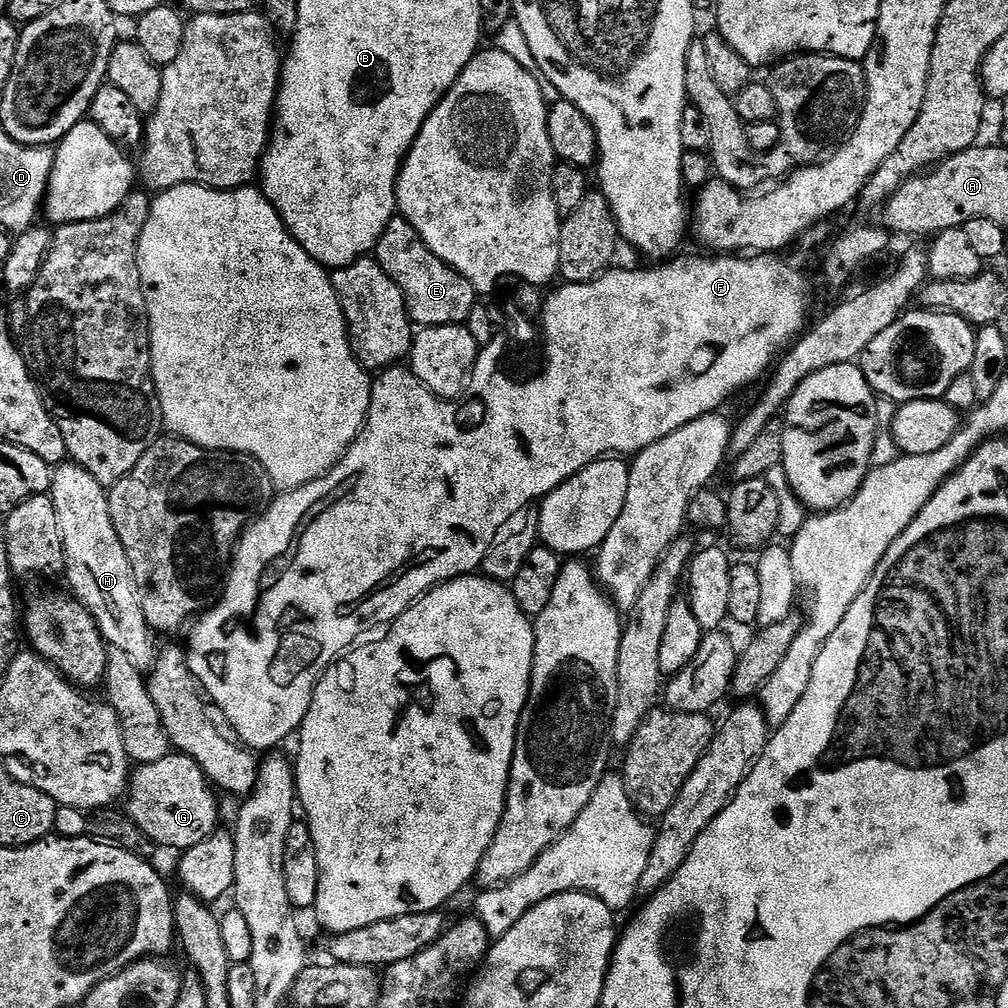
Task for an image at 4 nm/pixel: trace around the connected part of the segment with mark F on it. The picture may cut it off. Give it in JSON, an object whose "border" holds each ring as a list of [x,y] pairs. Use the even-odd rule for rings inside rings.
{"border":[[[720,254],[712,258],[716,260],[703,260],[700,256],[692,256],[689,260],[680,259],[652,266],[656,268],[640,268],[637,272],[631,272],[628,268],[620,268],[617,272],[609,270],[588,284],[564,282],[557,292],[547,293],[543,301],[542,352],[543,355],[544,352],[548,355],[548,362],[543,365],[543,372],[524,382],[528,384],[521,388],[515,388],[511,379],[501,377],[497,361],[498,342],[495,338],[479,349],[476,364],[472,367],[470,383],[466,388],[468,401],[457,412],[457,405],[453,401],[441,400],[439,396],[435,396],[407,367],[385,368],[373,379],[370,410],[356,441],[325,476],[292,492],[280,492],[264,511],[264,515],[244,529],[236,551],[232,553],[232,563],[226,573],[228,585],[225,586],[220,601],[217,604],[215,601],[195,621],[196,629],[193,630],[188,644],[186,643],[190,670],[198,678],[207,699],[213,705],[216,703],[221,714],[232,723],[231,731],[239,743],[253,750],[275,749],[272,748],[275,744],[282,743],[291,732],[293,735],[299,729],[310,710],[310,702],[320,679],[355,645],[352,643],[363,632],[368,632],[379,624],[395,625],[421,596],[437,584],[475,573],[483,565],[486,550],[490,550],[498,530],[509,527],[532,503],[535,505],[543,501],[558,485],[581,472],[586,465],[613,454],[624,454],[620,452],[641,452],[646,446],[657,444],[659,440],[666,438],[666,434],[694,422],[694,418],[702,418],[723,409],[723,404],[739,388],[754,383],[768,367],[771,369],[777,363],[782,350],[787,349],[805,331],[808,292],[804,289],[804,280],[798,273],[792,272],[790,265],[783,264],[775,255],[756,254],[751,258],[741,258],[736,254]]]}

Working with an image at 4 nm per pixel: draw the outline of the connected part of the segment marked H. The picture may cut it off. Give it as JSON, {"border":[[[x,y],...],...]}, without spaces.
{"border":[[[65,462],[52,473],[50,495],[62,526],[62,564],[65,569],[68,567],[71,591],[94,616],[105,643],[122,650],[141,671],[151,671],[158,646],[142,610],[138,582],[134,582],[130,558],[126,558],[126,550],[110,518],[110,502],[105,485],[100,484],[98,478],[94,478],[94,474],[87,472],[81,464]]]}

